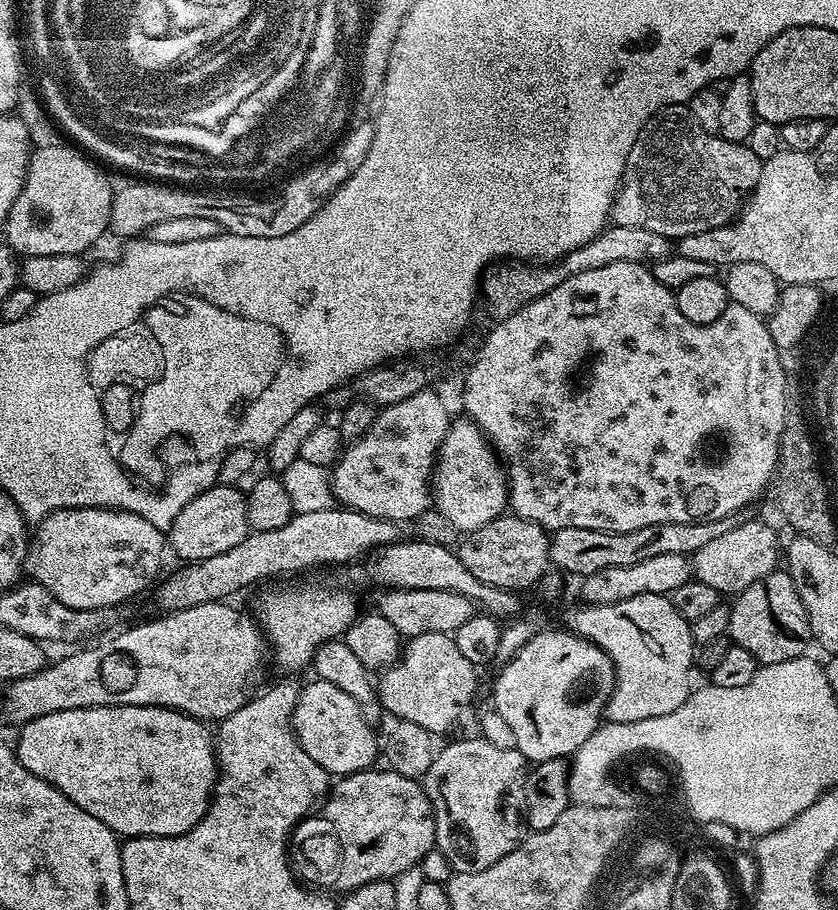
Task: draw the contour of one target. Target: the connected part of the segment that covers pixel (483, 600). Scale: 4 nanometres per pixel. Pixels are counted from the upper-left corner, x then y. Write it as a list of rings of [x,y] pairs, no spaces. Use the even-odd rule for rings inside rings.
[[[401,538],[385,548],[377,548],[367,557],[364,572],[381,589],[409,588],[410,590],[454,590],[475,602],[487,615],[497,618],[512,618],[521,611],[520,596],[508,592],[505,588],[488,586],[486,582],[478,582],[466,566],[462,566],[459,555],[446,545],[436,545],[417,538]],[[517,611],[517,612],[516,612]],[[516,612],[516,613],[515,613]]]

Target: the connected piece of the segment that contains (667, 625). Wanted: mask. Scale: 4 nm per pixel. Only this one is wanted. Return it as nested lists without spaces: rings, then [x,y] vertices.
[[[638,594],[638,598],[626,598],[613,604],[586,604],[580,608],[572,608],[565,614],[567,631],[594,642],[614,662],[616,667],[616,685],[608,699],[606,716],[611,723],[642,722],[642,718],[658,718],[662,714],[670,714],[670,710],[678,710],[682,702],[693,691],[692,672],[694,673],[694,657],[698,645],[692,638],[692,625],[678,610],[674,610],[668,596],[658,594]]]

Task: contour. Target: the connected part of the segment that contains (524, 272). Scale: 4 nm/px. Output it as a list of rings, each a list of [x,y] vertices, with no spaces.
[[[612,224],[590,242],[586,242],[581,248],[570,250],[570,254],[555,262],[493,263],[482,277],[482,300],[483,303],[484,300],[488,303],[489,310],[496,318],[503,318],[514,314],[534,298],[554,290],[554,286],[558,286],[558,282],[562,282],[567,276],[573,276],[582,270],[598,270],[598,266],[610,266],[610,262],[638,262],[651,266],[673,255],[673,252],[673,241],[662,234],[654,234],[654,230],[642,230],[642,226]]]

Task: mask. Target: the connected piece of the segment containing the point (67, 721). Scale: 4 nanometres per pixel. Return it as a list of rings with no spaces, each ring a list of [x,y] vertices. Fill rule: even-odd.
[[[110,706],[109,708],[83,708],[82,710],[58,710],[58,714],[42,714],[42,718],[34,718],[19,729],[20,737],[14,741],[17,761],[44,779],[51,786],[56,787],[75,806],[80,806],[100,822],[104,822],[112,832],[120,838],[134,836],[184,836],[208,812],[212,804],[212,794],[216,790],[218,765],[216,763],[216,745],[213,733],[208,732],[209,725],[203,720],[196,720],[184,712],[177,712],[175,708],[155,708],[154,706]]]

